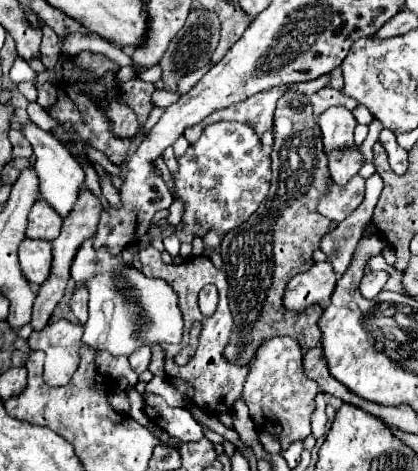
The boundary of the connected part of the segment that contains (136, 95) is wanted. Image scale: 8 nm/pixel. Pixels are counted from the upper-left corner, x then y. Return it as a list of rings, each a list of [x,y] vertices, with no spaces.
[[[135,77],[135,79],[127,81],[127,83],[123,83],[119,89],[123,93],[121,95],[123,97],[123,103],[127,103],[135,111],[135,115],[139,119],[139,133],[143,133],[143,125],[145,125],[149,113],[155,107],[153,101],[151,101],[151,95],[155,91],[155,85],[153,83],[147,83],[147,81],[141,81],[139,77]]]

